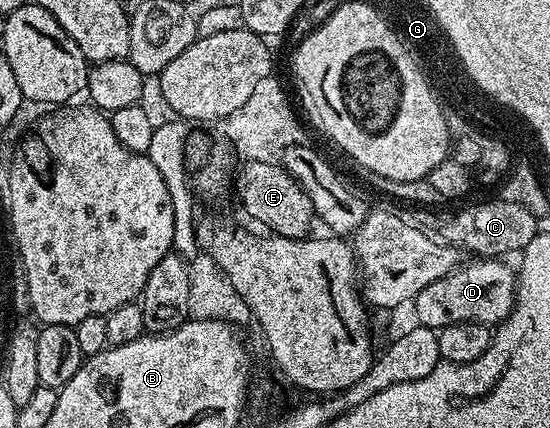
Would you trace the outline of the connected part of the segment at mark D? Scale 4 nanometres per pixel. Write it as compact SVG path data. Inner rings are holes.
M479 257L466 267L460 265L455 270L449 272L445 277L425 285L421 293L413 301L415 315L418 326L421 327L448 327L454 323L486 323L488 325L498 325L511 316L511 310L515 304L515 288L517 286L517 275L514 270L506 267L506 262L495 257Z

